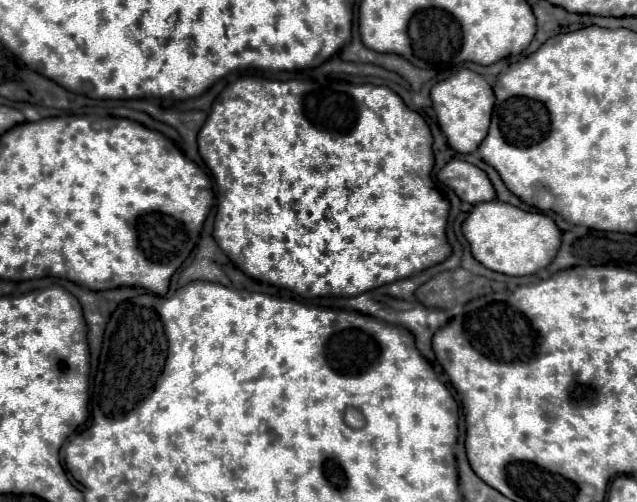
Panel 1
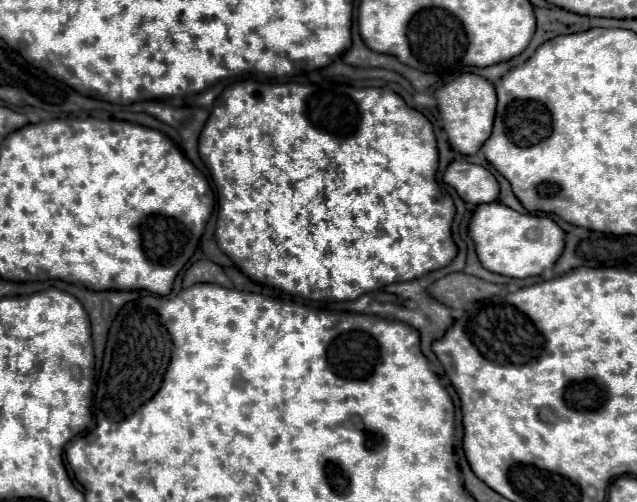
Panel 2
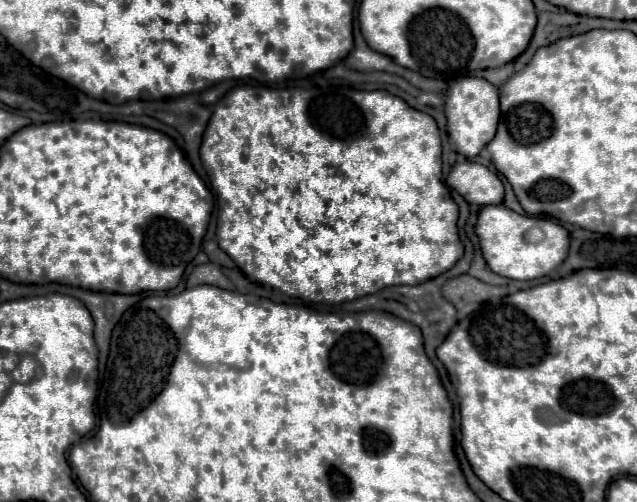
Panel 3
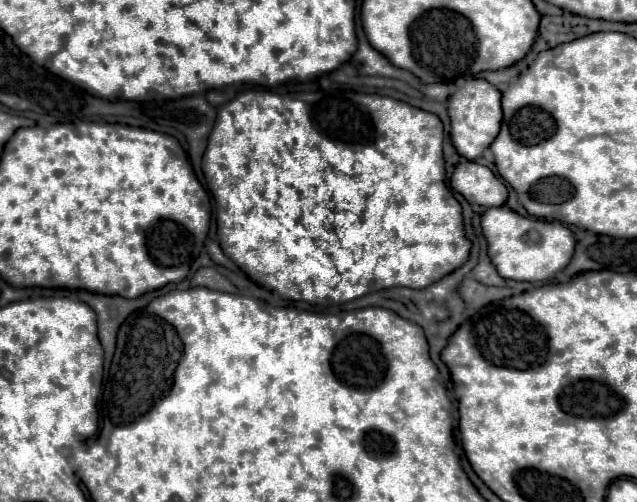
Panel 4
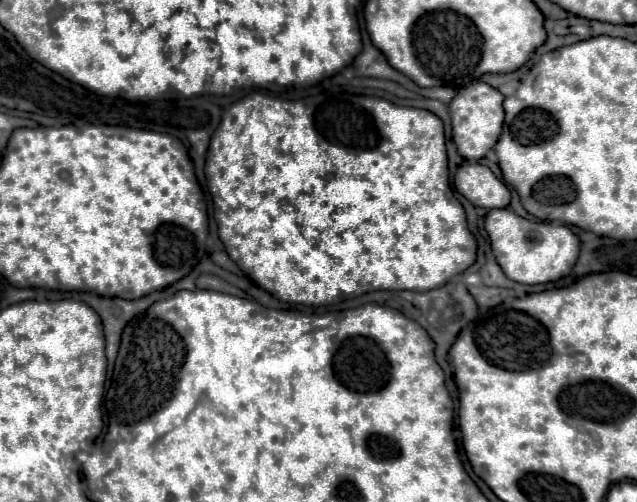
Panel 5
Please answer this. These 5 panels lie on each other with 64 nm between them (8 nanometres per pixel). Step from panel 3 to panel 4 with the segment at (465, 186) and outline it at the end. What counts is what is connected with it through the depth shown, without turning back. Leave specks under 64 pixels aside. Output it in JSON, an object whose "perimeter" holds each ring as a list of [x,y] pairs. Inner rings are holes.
{"perimeter":[[[462,160],[452,178],[450,186],[460,192],[470,204],[480,206],[504,206],[508,198],[508,190],[502,184],[502,180],[486,166],[470,160]]]}

